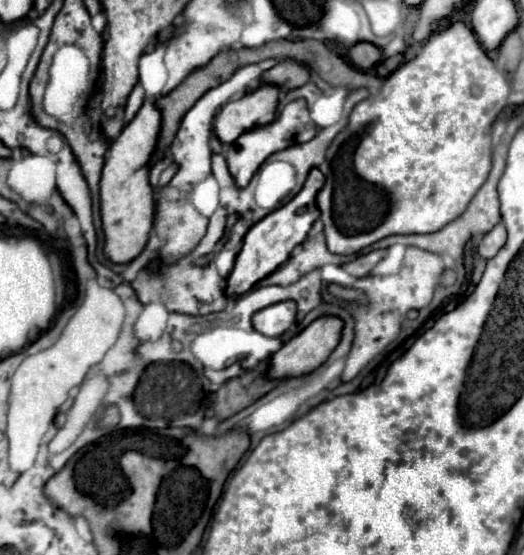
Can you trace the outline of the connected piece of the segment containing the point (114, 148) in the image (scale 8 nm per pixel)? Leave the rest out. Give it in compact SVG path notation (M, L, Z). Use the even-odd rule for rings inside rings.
M145 99L143 107L135 115L135 119L121 131L115 143L109 147L105 155L105 167L99 185L101 197L101 221L103 221L103 255L113 263L129 263L139 257L149 241L153 229L153 201L151 201L151 185L149 185L149 159L157 143L161 115L157 113L151 99Z

